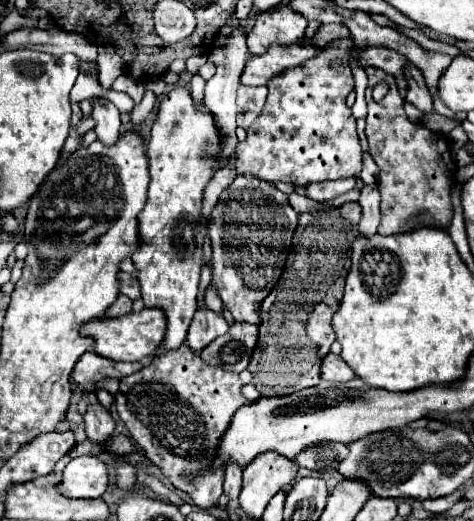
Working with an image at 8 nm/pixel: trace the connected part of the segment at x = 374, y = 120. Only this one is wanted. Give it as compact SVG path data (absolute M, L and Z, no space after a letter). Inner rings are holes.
M372 66L366 68L366 74L368 74L366 138L370 146L370 156L380 168L378 190L382 196L380 202L382 220L378 226L378 234L394 236L410 232L420 226L448 228L452 218L450 190L454 186L454 174L456 174L456 160L452 158L452 150L448 148L444 138L432 134L422 124L410 122L406 118L404 100L400 98L396 80L390 74ZM380 80L390 84L390 92L380 102L374 102L372 88Z

